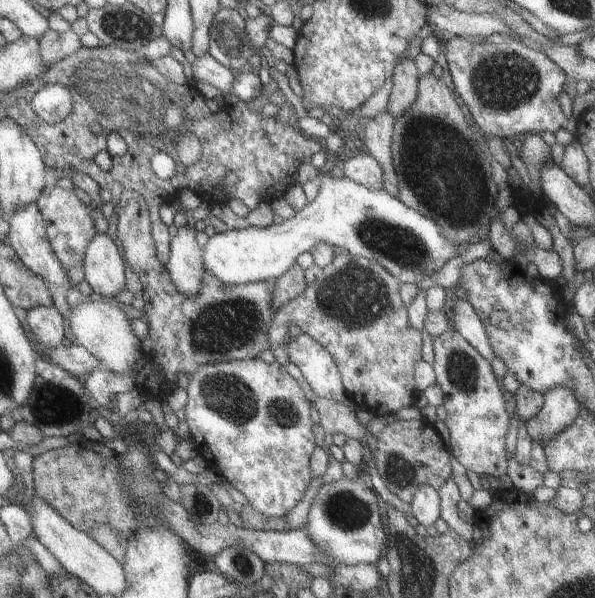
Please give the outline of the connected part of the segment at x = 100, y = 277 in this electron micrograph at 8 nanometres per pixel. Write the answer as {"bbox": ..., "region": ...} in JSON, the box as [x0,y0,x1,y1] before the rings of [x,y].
{"bbox":[82,232,125,301],"region":[[[97,232],[97,235],[87,243],[82,257],[82,268],[83,277],[93,293],[114,301],[115,297],[123,289],[123,273],[125,273],[123,270],[123,257],[118,255],[115,243],[113,243],[107,234]]]}

